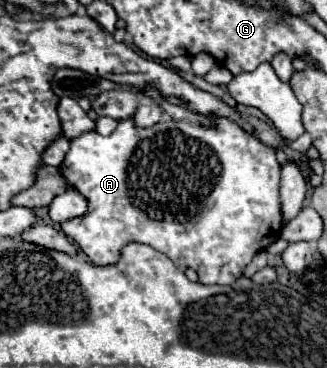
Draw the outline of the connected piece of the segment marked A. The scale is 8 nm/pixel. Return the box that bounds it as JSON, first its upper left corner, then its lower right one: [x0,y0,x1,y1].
[60,116,282,284]

